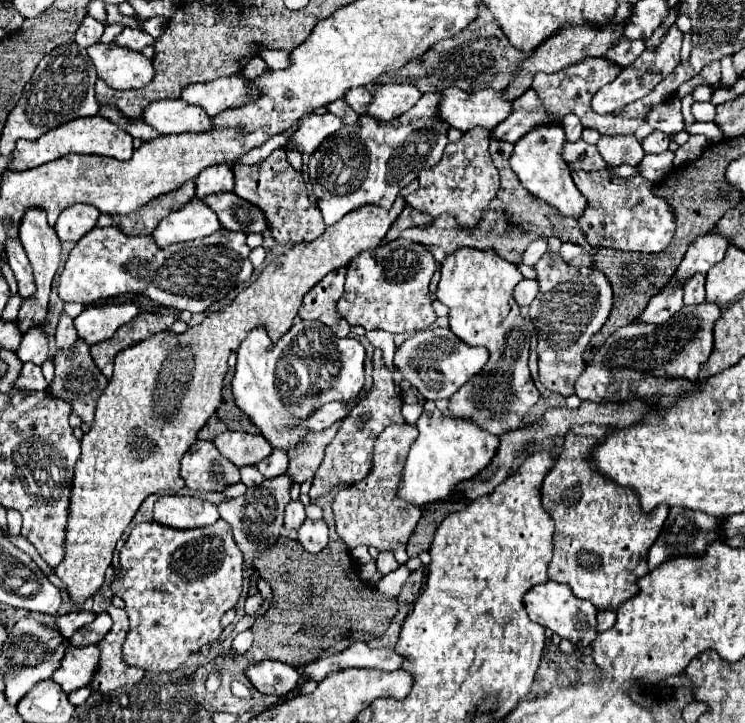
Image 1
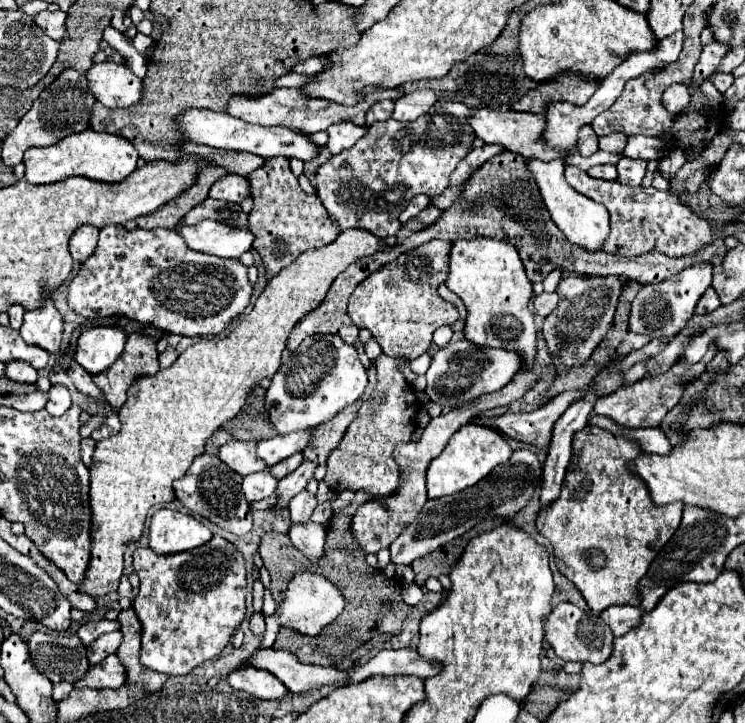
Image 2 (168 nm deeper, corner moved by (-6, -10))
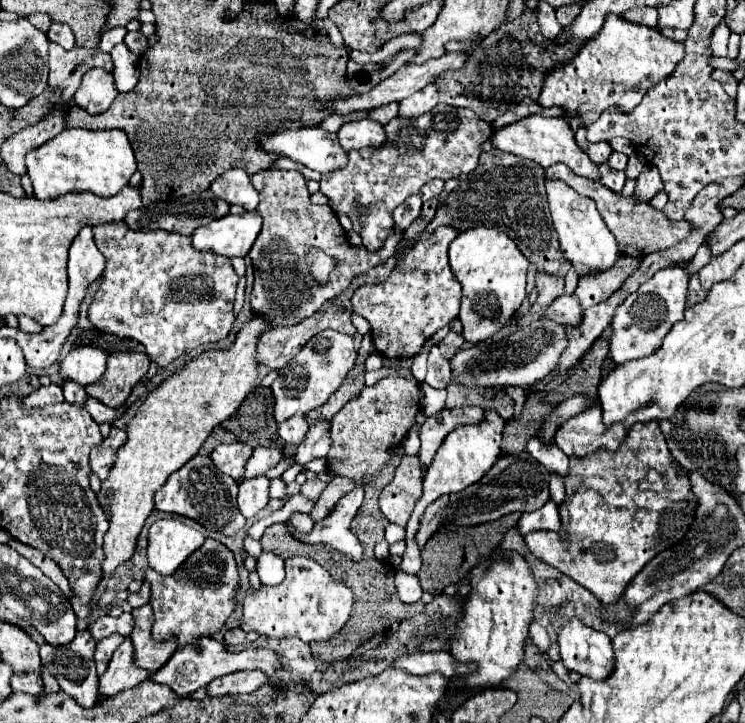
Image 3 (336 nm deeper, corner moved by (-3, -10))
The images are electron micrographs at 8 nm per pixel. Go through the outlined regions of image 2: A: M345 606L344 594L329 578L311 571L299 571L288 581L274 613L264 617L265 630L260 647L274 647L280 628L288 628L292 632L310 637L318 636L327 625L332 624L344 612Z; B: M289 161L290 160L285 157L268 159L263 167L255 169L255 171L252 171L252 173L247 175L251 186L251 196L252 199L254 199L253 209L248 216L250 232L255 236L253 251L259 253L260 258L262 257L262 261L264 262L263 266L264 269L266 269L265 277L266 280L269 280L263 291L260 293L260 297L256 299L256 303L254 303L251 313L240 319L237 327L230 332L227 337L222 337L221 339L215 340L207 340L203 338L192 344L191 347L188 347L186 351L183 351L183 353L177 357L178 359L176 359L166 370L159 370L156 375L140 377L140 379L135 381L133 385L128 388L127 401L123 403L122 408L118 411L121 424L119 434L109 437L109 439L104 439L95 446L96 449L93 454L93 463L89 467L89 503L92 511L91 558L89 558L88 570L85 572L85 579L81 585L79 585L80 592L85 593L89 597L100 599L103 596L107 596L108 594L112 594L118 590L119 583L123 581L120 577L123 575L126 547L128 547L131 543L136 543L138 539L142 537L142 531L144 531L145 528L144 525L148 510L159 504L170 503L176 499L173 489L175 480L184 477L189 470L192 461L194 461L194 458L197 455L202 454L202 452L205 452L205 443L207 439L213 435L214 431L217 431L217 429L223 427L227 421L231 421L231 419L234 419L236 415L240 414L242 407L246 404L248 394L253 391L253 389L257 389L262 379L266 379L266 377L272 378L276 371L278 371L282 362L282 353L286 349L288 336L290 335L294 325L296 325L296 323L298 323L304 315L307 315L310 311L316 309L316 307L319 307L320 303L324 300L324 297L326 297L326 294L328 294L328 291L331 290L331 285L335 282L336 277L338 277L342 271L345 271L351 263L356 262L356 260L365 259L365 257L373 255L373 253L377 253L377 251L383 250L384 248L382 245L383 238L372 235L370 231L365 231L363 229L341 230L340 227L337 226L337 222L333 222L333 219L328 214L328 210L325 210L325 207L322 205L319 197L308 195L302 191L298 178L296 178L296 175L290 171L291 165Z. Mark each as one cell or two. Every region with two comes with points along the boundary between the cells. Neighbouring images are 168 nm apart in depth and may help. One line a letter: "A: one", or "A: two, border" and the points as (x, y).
A: one
B: two, border (341, 230), (331, 243), (319, 248), (305, 250), (289, 265), (284, 266), (268, 279)

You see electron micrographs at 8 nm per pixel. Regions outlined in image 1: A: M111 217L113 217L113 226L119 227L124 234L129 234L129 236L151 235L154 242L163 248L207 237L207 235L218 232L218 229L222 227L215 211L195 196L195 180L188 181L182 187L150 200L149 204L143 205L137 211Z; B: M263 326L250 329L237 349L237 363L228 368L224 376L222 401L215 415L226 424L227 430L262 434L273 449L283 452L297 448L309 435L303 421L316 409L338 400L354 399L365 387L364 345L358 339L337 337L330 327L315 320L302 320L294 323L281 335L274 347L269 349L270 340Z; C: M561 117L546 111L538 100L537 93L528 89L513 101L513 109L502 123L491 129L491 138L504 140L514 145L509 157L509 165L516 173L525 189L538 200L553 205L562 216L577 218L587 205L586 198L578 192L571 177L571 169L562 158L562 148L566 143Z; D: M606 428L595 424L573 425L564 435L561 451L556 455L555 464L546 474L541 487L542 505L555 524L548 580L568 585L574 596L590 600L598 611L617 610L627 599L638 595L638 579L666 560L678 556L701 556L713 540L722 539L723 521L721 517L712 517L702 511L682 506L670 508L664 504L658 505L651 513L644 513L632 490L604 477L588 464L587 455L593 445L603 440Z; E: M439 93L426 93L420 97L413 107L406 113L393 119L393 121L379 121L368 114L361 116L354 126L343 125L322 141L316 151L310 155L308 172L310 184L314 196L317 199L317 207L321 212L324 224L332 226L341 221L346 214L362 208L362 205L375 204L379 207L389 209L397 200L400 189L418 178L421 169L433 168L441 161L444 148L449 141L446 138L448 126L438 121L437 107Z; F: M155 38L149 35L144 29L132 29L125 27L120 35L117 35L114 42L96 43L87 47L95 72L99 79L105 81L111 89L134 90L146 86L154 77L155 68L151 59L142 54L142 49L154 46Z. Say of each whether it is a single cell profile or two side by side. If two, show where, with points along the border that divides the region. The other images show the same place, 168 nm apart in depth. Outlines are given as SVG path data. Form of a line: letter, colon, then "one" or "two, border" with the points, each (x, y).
A: two, border (195, 196), (179, 208), (171, 211), (153, 229), (151, 234)
B: two, border (235, 368), (231, 381), (231, 390), (235, 404), (260, 432)
C: two, border (559, 123), (547, 122), (538, 124), (520, 136), (513, 144)
D: two, border (671, 508), (667, 513), (661, 530), (646, 554), (646, 563), (650, 569)
E: one
F: two, border (113, 42), (127, 48), (141, 52)

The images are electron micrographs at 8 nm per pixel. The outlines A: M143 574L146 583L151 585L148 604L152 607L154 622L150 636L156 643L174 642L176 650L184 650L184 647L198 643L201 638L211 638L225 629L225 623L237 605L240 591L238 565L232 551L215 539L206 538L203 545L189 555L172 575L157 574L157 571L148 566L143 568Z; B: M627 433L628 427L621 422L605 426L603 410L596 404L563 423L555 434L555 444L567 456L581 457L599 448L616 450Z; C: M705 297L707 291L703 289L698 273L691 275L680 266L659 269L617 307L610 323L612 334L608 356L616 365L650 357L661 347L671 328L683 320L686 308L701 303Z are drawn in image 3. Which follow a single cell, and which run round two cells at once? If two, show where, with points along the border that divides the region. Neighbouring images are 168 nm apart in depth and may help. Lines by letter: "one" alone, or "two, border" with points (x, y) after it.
A: one
B: one
C: two, border (691, 275), (688, 280), (686, 295), (687, 307)

